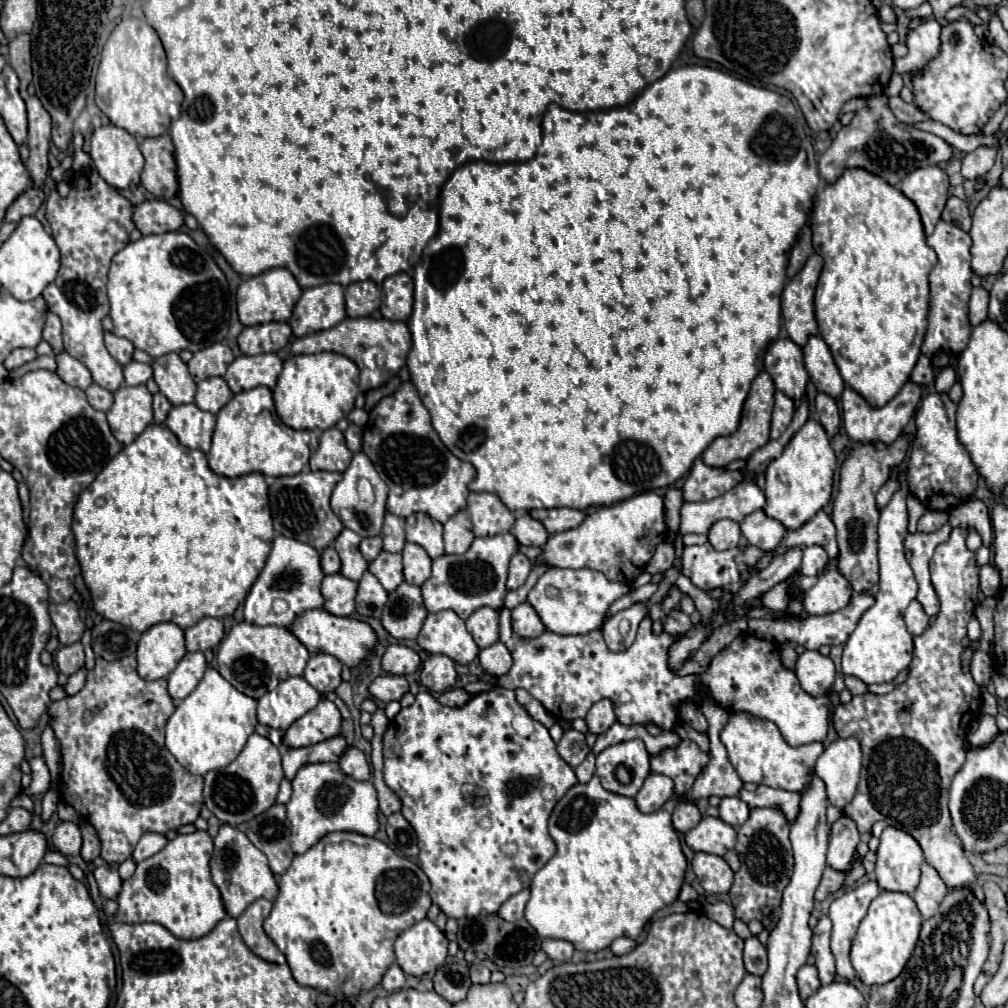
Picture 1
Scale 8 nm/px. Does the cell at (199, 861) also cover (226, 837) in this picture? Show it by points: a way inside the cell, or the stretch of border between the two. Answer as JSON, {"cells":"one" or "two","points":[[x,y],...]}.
{"cells":"two","points":[[214,838],[214,850],[211,856],[210,869],[213,882],[221,893],[221,898],[228,915]]}

